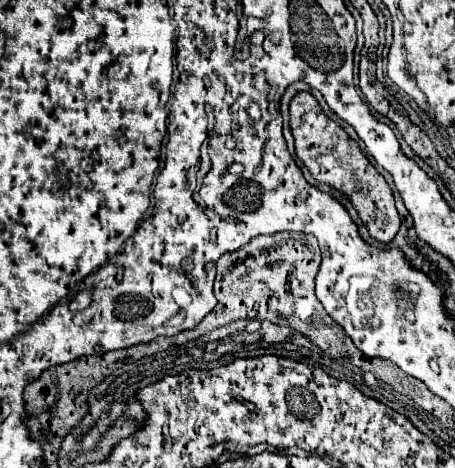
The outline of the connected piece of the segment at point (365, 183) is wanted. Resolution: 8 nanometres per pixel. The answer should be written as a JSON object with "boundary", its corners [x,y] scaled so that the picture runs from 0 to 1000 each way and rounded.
{"boundary":[[[655,199],[637,216],[637,263],[651,301],[651,331],[677,357],[686,378],[769,425],[818,511],[835,519],[857,519],[879,489],[879,459],[870,451],[853,391],[835,382],[835,370],[800,335],[791,314],[760,288],[747,267],[712,246],[699,216],[681,199]]]}

